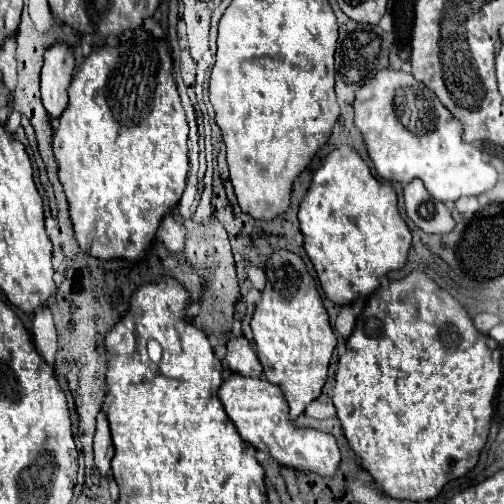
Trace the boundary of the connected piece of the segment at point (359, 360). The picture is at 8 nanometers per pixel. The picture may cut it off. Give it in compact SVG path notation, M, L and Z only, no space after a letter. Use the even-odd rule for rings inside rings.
M413 271L403 280L390 282L389 288L379 292L379 296L385 302L383 304L381 302L379 304L373 304L373 302L365 304L363 314L357 318L355 330L347 340L347 350L339 358L339 368L337 368L337 376L335 376L335 390L333 390L333 404L337 408L337 416L341 420L345 438L349 440L349 446L361 458L361 466L373 476L373 480L385 490L385 494L389 494L391 498L397 498L397 500L423 502L423 500L435 498L447 482L465 476L479 462L479 454L487 442L493 420L493 399L502 377L500 348L491 336L485 336L475 328L475 324L469 318L469 314L465 312L465 308L449 292L441 290L436 282L423 272Z

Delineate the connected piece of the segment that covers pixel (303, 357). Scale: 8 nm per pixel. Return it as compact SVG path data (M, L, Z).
M287 250L273 252L265 266L265 274L267 286L251 320L255 350L265 378L281 388L289 404L289 418L295 420L305 412L309 402L321 396L337 336L331 330L315 280L307 274L305 264L297 254Z

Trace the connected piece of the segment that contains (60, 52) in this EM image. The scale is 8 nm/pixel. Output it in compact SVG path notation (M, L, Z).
M65 44L47 50L41 70L41 100L49 120L59 118L67 110L67 88L73 78L73 52Z

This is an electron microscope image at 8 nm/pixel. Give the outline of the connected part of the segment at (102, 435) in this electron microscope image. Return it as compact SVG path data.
M101 410L97 414L97 432L95 432L95 466L99 468L101 474L111 472L111 458L113 458L113 442L109 434L109 422L107 414Z

